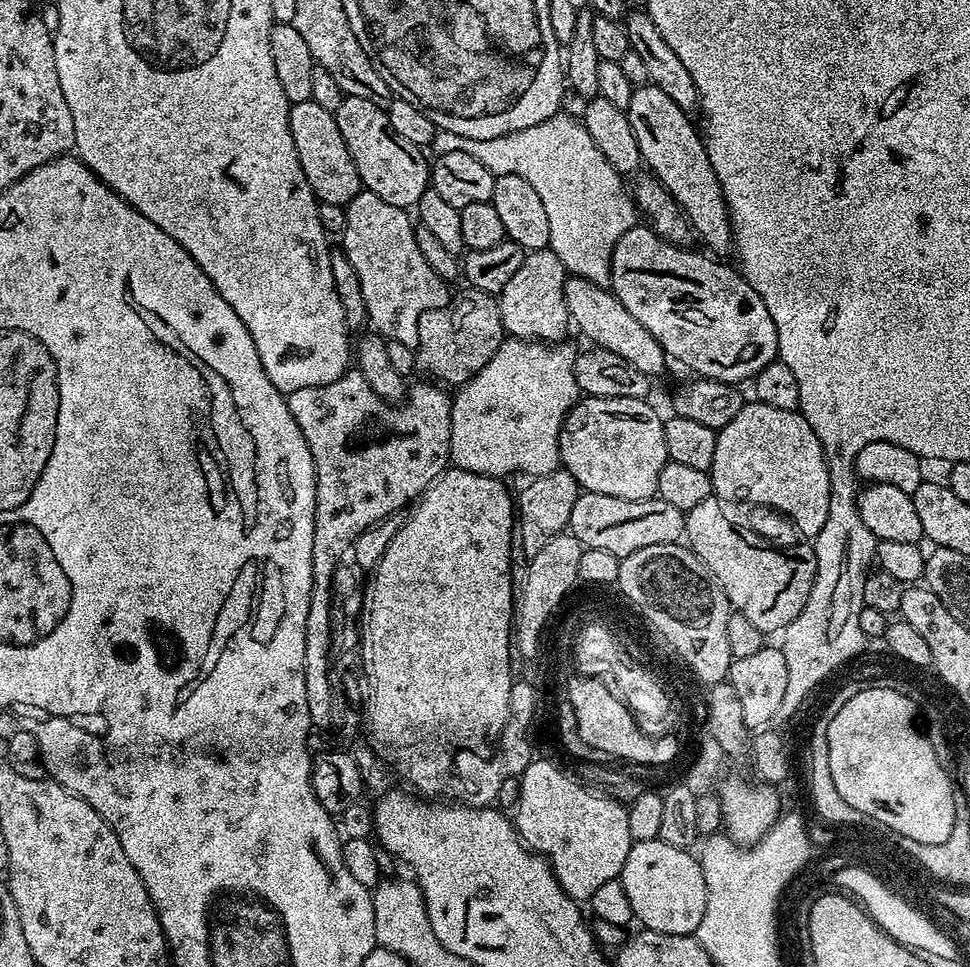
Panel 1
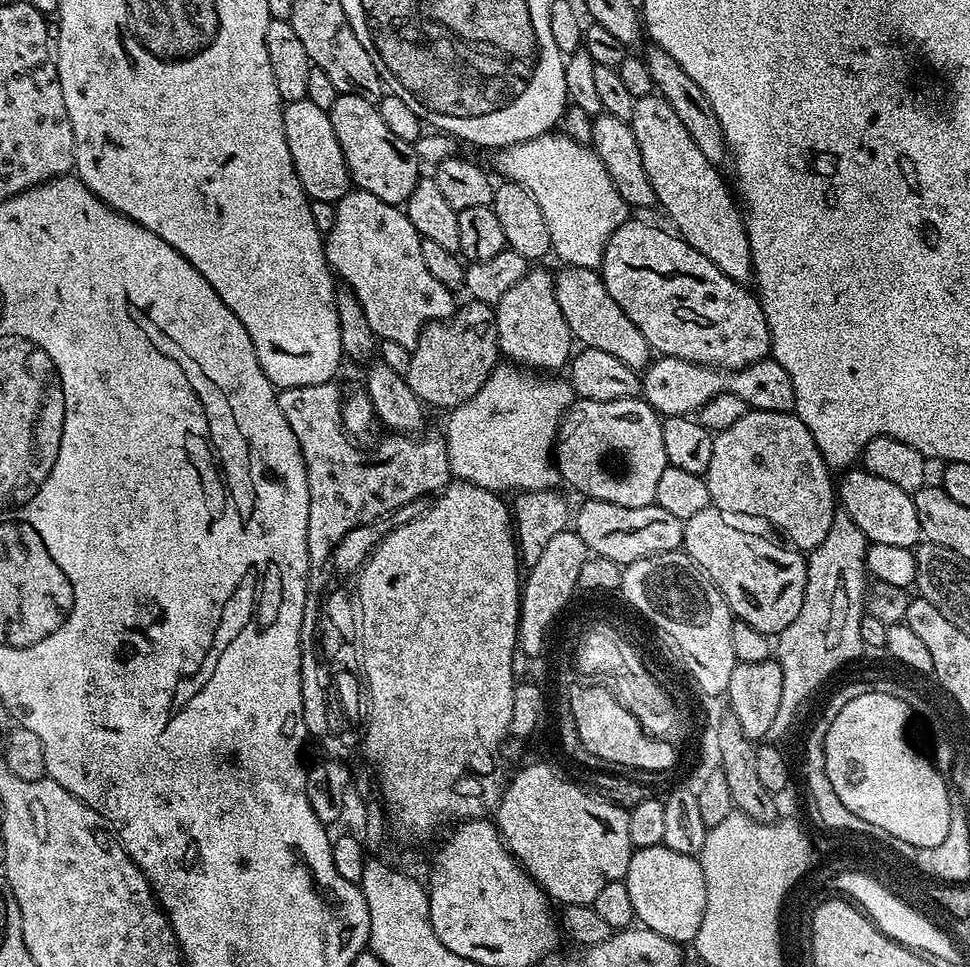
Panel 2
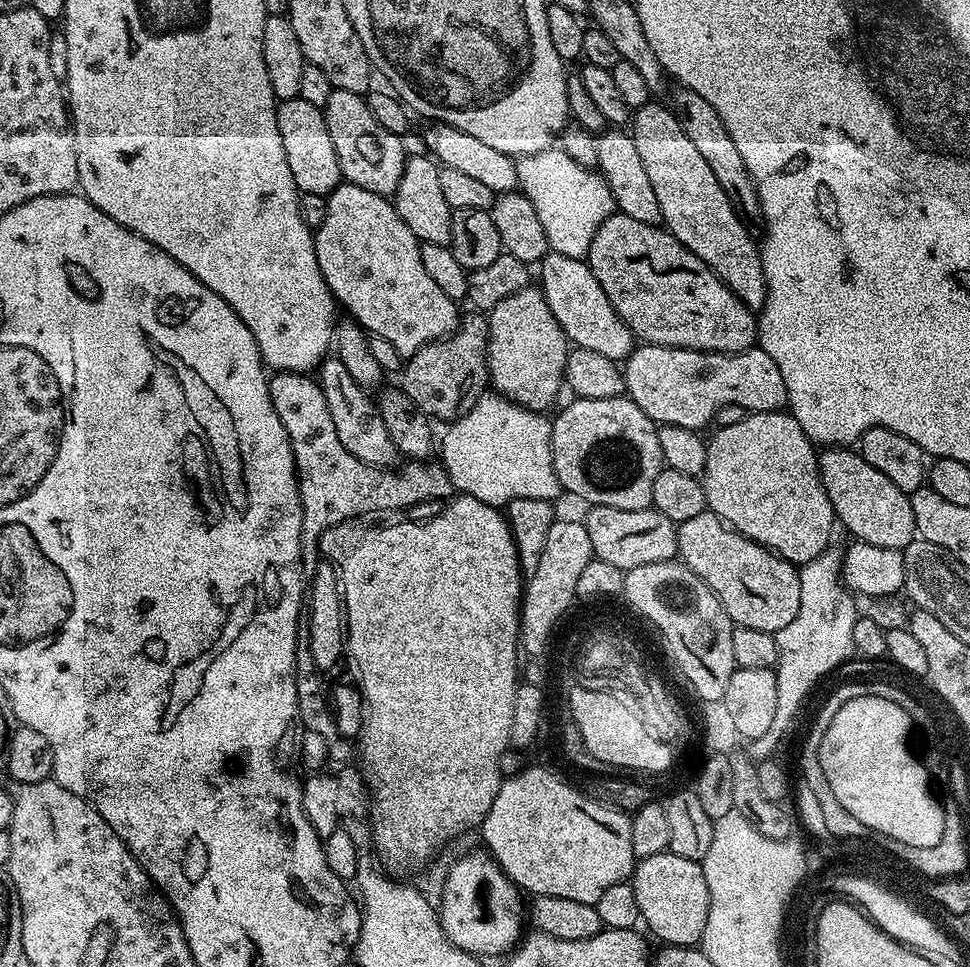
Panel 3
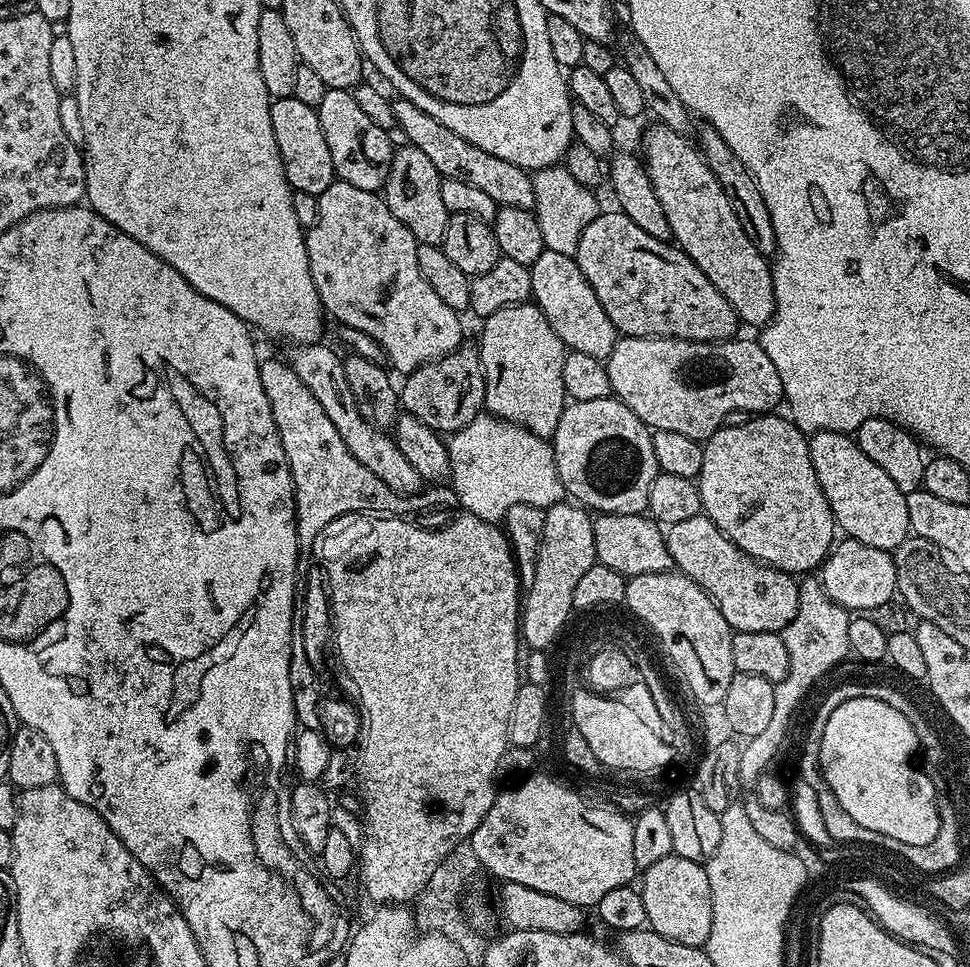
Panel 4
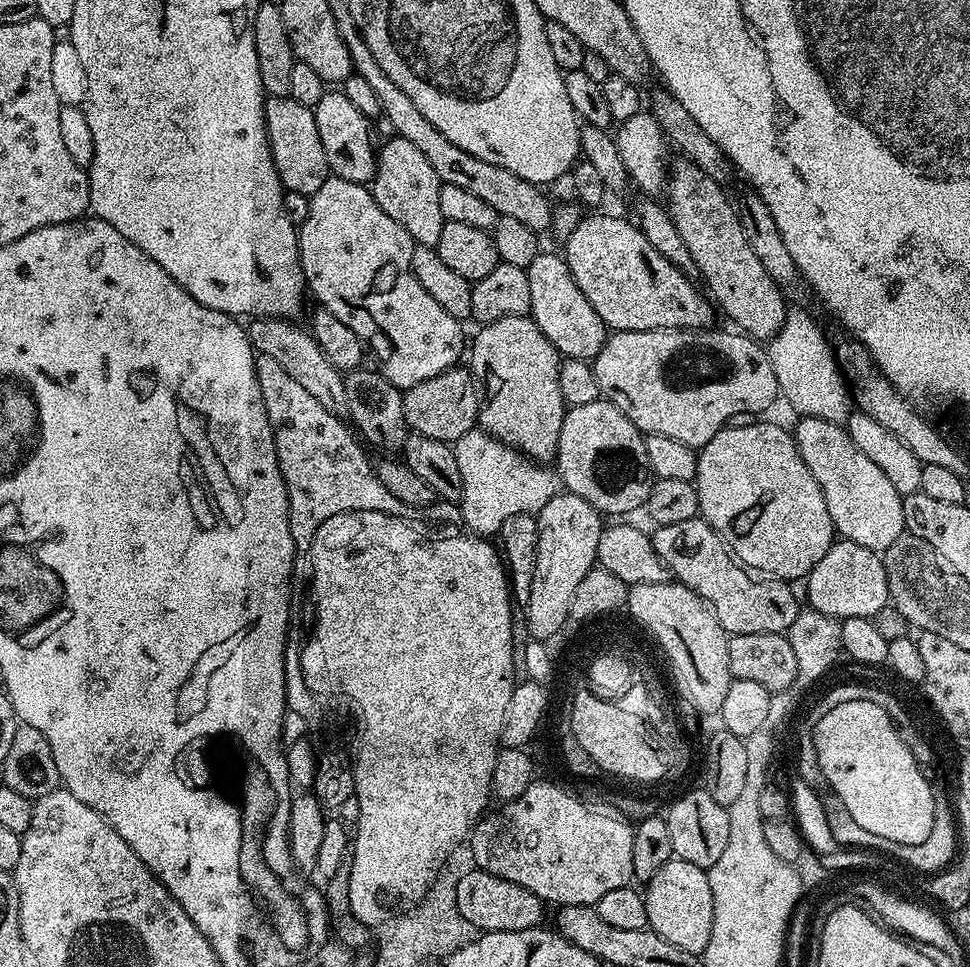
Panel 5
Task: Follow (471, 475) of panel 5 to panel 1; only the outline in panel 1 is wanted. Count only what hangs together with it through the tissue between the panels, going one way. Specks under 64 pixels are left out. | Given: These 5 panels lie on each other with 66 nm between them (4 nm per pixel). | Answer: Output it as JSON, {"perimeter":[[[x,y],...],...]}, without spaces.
{"perimeter":[[[505,339],[494,358],[474,378],[459,385],[460,393],[452,396],[451,463],[474,474],[497,478],[508,478],[511,472],[525,472],[525,477],[535,478],[557,471],[561,467],[560,431],[564,418],[582,396],[574,378],[576,353],[568,342]]]}

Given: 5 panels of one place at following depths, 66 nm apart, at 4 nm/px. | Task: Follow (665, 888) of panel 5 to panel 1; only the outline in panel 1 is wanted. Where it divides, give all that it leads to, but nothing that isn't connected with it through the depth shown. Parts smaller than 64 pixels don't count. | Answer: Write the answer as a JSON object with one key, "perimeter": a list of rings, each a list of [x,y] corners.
{"perimeter":[[[659,838],[633,842],[618,878],[630,897],[633,917],[641,920],[647,931],[690,936],[698,930],[706,914],[708,891],[700,861],[689,849],[670,846]]]}

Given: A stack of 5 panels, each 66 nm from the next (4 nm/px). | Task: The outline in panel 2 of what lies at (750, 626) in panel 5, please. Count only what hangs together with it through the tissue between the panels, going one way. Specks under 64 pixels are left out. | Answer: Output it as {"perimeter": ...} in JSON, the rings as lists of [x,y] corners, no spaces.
{"perimeter":[[[715,506],[694,514],[694,518],[684,521],[682,551],[690,558],[694,558],[694,562],[698,562],[702,571],[712,579],[714,586],[726,598],[735,619],[754,626],[754,630],[759,632],[778,634],[786,630],[786,626],[790,626],[790,622],[798,618],[798,610],[802,610],[802,598],[806,594],[808,577],[805,553],[783,543],[775,544],[774,541],[767,540],[756,532],[747,532],[746,529],[739,528],[731,522],[736,523]]]}

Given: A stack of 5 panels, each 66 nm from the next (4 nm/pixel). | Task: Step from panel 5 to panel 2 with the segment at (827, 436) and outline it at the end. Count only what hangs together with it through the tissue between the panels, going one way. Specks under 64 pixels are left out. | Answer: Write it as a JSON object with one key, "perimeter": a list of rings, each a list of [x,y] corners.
{"perimeter":[[[856,466],[848,471],[852,470],[838,480],[838,504],[843,515],[852,520],[854,526],[858,526],[858,530],[862,530],[864,537],[873,544],[915,549],[921,543],[922,533],[912,493],[894,486],[894,482],[886,482],[886,478],[878,478],[878,474],[864,471],[863,467]]]}

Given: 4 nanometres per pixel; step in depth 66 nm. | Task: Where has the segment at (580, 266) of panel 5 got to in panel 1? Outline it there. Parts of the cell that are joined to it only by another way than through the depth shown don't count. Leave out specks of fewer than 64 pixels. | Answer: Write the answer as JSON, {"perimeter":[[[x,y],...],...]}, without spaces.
{"perimeter":[[[633,226],[622,234],[612,251],[612,279],[610,291],[654,334],[665,357],[681,360],[697,377],[717,380],[735,386],[743,380],[751,381],[767,364],[779,357],[778,330],[766,302],[758,298],[758,290],[746,282],[735,267],[721,262],[703,251],[692,252],[691,247],[680,247],[663,240],[649,226]]]}

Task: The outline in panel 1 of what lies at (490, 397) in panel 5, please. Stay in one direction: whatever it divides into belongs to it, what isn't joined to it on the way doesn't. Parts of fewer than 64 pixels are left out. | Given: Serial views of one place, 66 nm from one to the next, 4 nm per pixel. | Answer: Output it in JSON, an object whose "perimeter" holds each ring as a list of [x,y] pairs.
{"perimeter":[[[551,247],[528,252],[524,264],[518,266],[510,282],[498,294],[500,313],[505,333],[518,340],[539,340],[541,342],[560,342],[570,332],[570,317],[566,306],[564,281],[566,269],[554,254]]]}

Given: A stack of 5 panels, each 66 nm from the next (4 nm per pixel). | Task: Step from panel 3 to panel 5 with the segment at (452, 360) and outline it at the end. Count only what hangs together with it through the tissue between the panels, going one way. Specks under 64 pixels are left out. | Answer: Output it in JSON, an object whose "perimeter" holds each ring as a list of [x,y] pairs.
{"perimeter":[[[467,367],[448,368],[442,374],[426,378],[426,382],[418,382],[418,386],[404,392],[404,417],[415,435],[452,444],[462,438],[462,434],[477,427],[481,399],[478,381]]]}

